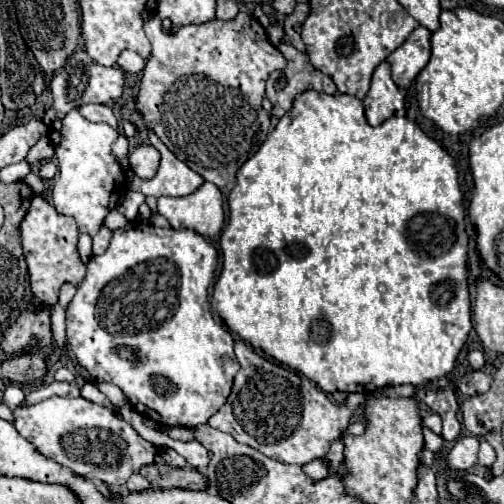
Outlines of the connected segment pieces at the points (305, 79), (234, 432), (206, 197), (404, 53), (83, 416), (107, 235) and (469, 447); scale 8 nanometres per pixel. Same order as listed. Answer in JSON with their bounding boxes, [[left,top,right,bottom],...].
[[267,42,315,118],[209,340,363,466],[157,182,225,238],[389,26,431,88],[3,384,159,486],[93,226,111,256],[445,436,479,470]]

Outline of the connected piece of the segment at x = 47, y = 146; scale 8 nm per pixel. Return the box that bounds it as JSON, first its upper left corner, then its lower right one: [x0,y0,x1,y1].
[27,138,55,168]

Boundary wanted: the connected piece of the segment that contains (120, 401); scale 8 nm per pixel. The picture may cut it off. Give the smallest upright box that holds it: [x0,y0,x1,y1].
[97,384,127,406]

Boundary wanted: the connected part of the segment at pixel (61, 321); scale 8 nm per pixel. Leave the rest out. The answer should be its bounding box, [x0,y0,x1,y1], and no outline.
[51,304,65,348]

